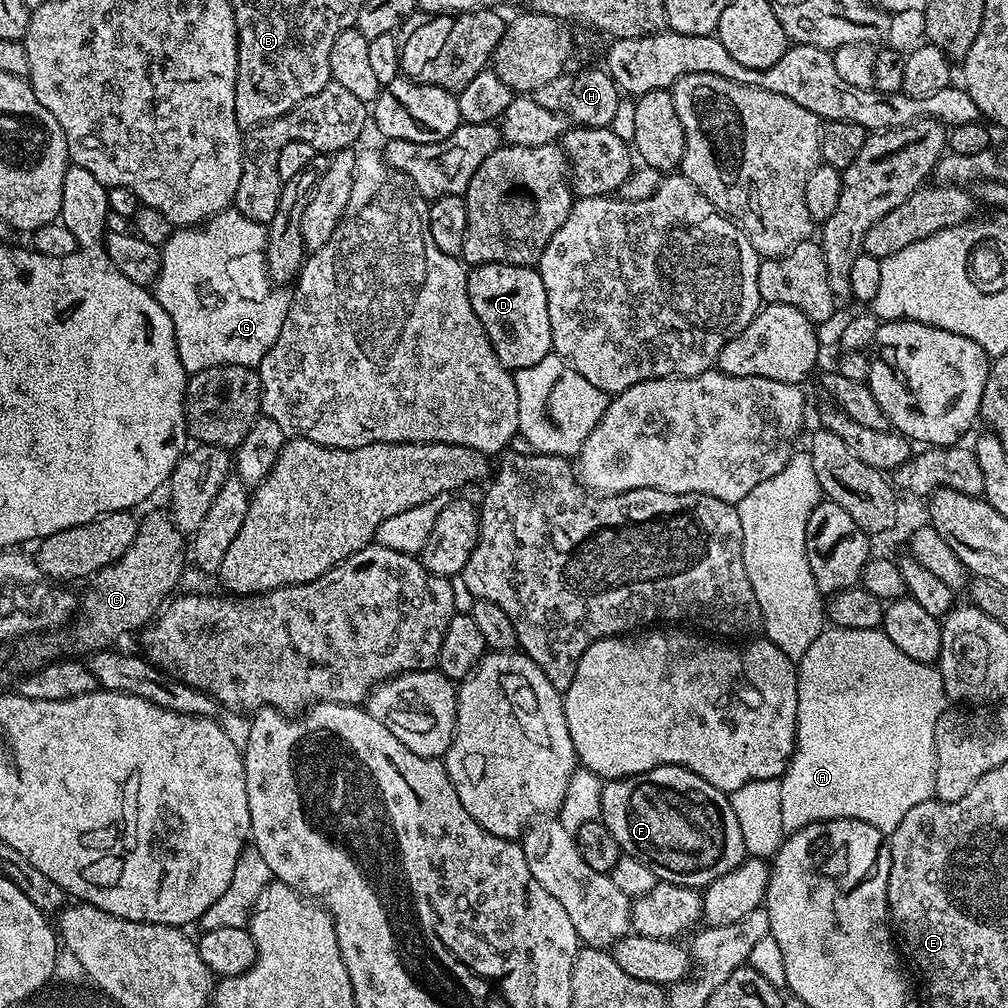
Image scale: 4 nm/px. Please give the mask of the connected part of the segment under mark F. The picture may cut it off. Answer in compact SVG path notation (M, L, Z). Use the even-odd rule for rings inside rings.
M659 764L654 770L646 770L642 774L607 781L602 790L600 819L610 834L614 834L623 855L638 858L638 862L650 866L657 881L666 884L703 890L710 882L722 878L722 874L739 868L746 858L742 829L738 826L738 818L734 818L729 793L710 786L706 778L698 778L698 774L682 766Z

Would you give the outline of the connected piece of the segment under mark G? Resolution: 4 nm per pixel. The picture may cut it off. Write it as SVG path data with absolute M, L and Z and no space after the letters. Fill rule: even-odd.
M229 210L219 212L199 226L177 227L160 248L160 276L154 285L154 295L162 310L170 314L176 349L185 372L201 372L219 364L256 368L270 346L274 346L278 334L282 334L290 296L268 277L264 249L268 247L269 235L265 225L246 218L241 212Z

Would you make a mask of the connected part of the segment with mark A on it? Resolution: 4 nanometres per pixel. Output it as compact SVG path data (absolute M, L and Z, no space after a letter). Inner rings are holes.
M835 626L825 627L824 631L810 642L810 650L802 654L796 669L798 682L798 718L796 719L796 748L788 761L788 769L779 777L782 786L782 830L791 834L823 820L857 820L877 828L879 832L890 834L906 818L906 813L914 810L918 802L933 799L936 791L936 727L938 718L946 711L944 683L939 667L922 662L914 662L890 642L888 635L880 628L850 630Z

